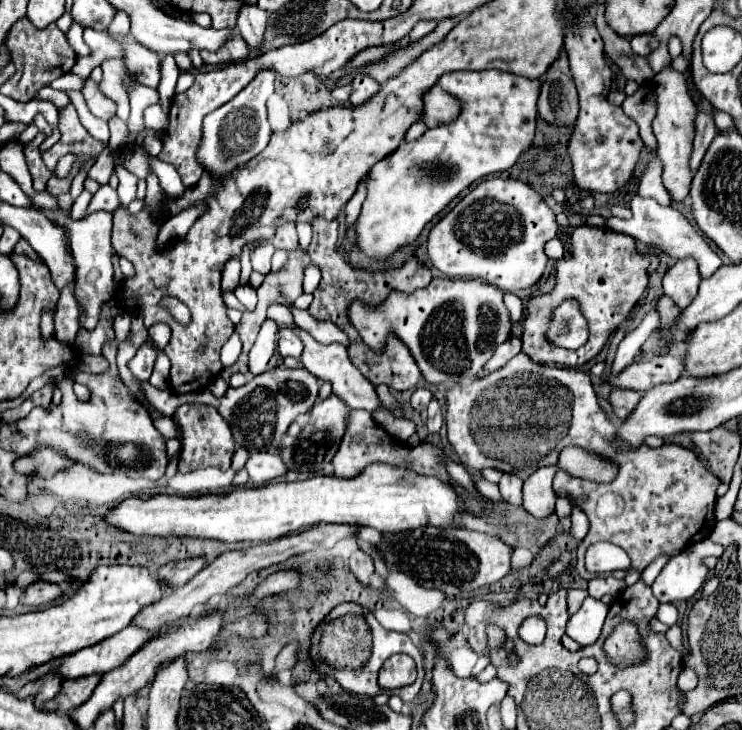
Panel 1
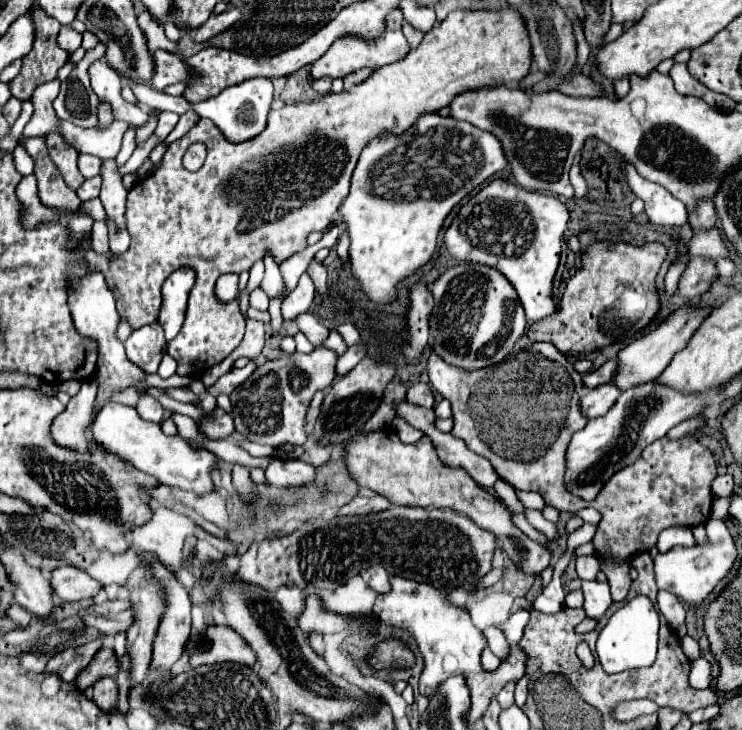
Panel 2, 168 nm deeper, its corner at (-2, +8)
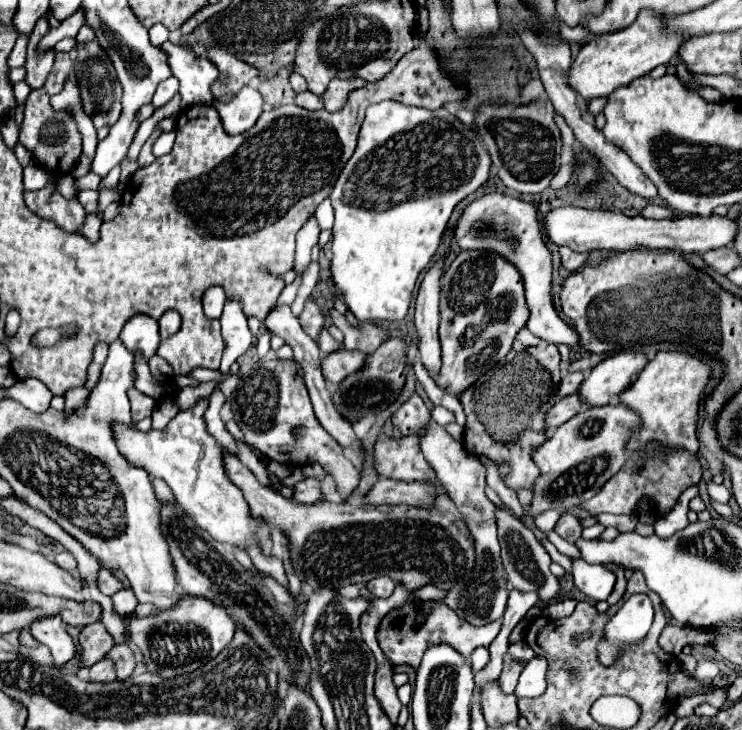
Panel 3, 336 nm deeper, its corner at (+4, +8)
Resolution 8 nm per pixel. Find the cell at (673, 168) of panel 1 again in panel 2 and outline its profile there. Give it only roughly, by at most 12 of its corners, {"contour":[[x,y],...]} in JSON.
{"contour":[[712,201],[698,203],[688,215],[694,231],[714,227],[718,221]]}

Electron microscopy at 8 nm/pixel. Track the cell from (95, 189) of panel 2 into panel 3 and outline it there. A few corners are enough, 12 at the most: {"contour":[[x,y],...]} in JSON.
{"contour":[[80,191],[86,213],[98,213],[98,191]]}

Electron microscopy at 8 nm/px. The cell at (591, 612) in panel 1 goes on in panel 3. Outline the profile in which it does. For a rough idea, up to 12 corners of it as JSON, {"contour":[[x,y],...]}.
{"contour":[[572,559],[574,585],[592,601],[606,601],[614,573]]}

